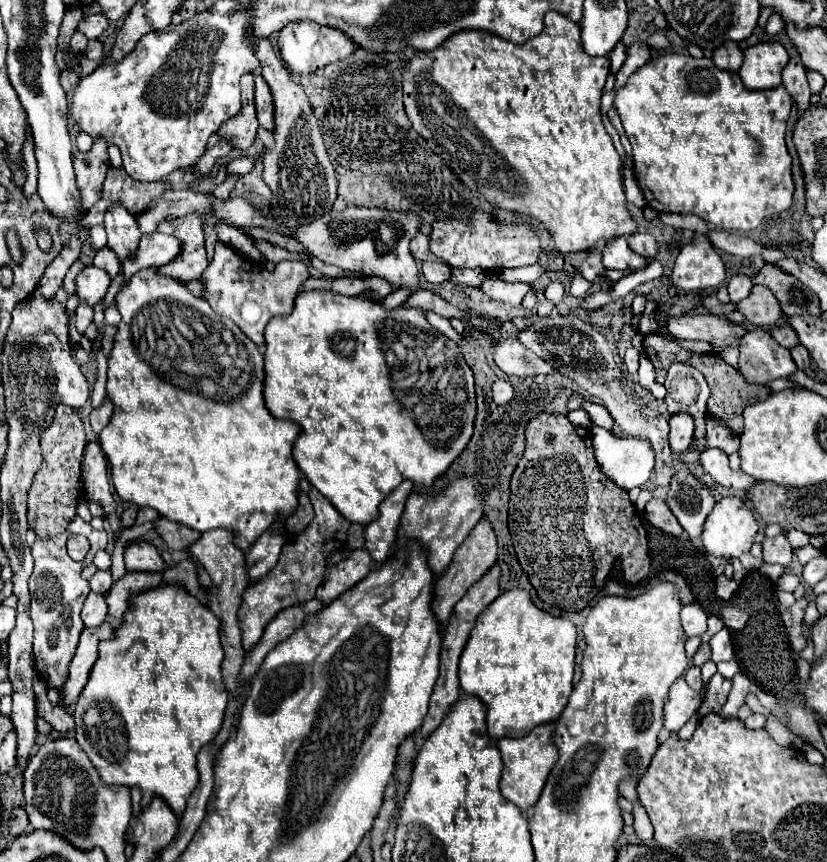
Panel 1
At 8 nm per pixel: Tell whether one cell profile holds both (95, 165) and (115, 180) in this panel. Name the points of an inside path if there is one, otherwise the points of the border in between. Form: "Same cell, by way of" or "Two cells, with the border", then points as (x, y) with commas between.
Two cells, with the border (84, 215), (88, 214), (92, 207), (100, 201), (103, 184), (111, 166)

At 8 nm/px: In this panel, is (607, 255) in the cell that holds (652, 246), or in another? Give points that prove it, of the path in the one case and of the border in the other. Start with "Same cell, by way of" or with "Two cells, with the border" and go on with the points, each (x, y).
Two cells, with the border (627, 236), (627, 244), (630, 246), (630, 249), (632, 249), (634, 253), (642, 255), (642, 257), (646, 258)

